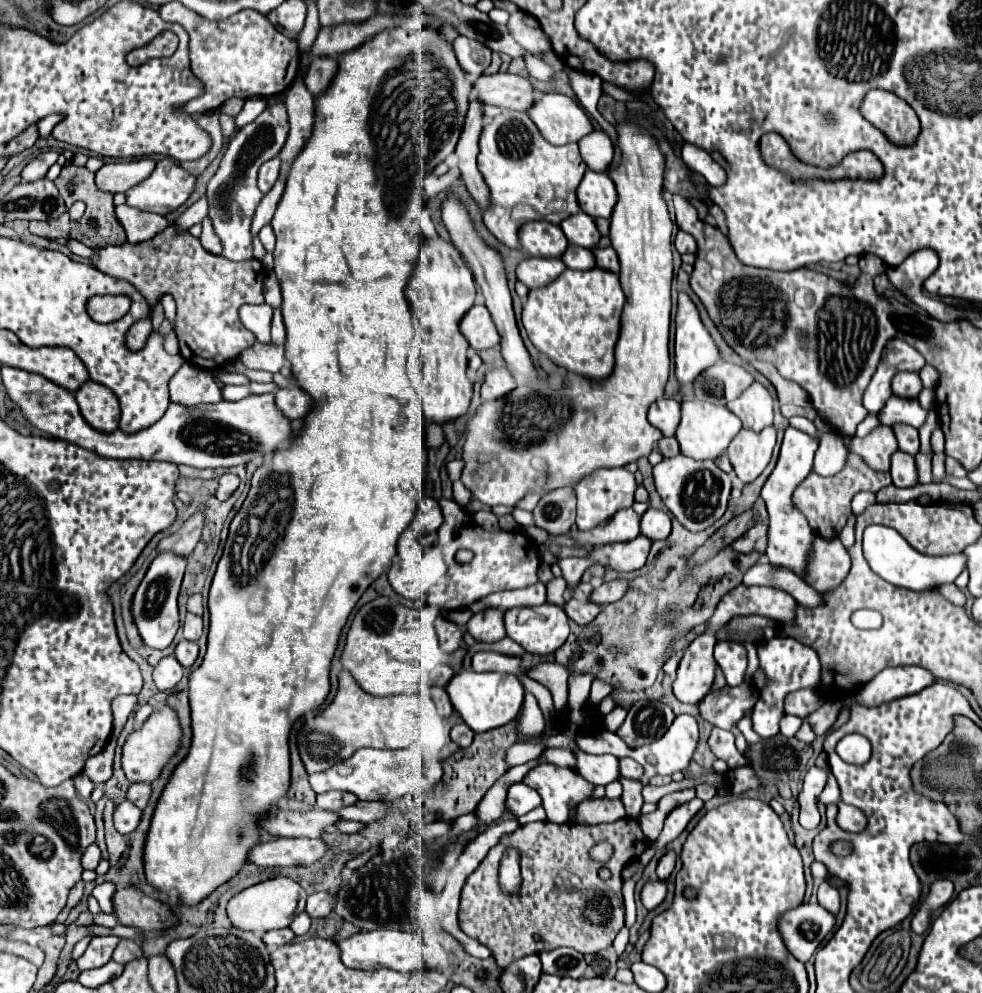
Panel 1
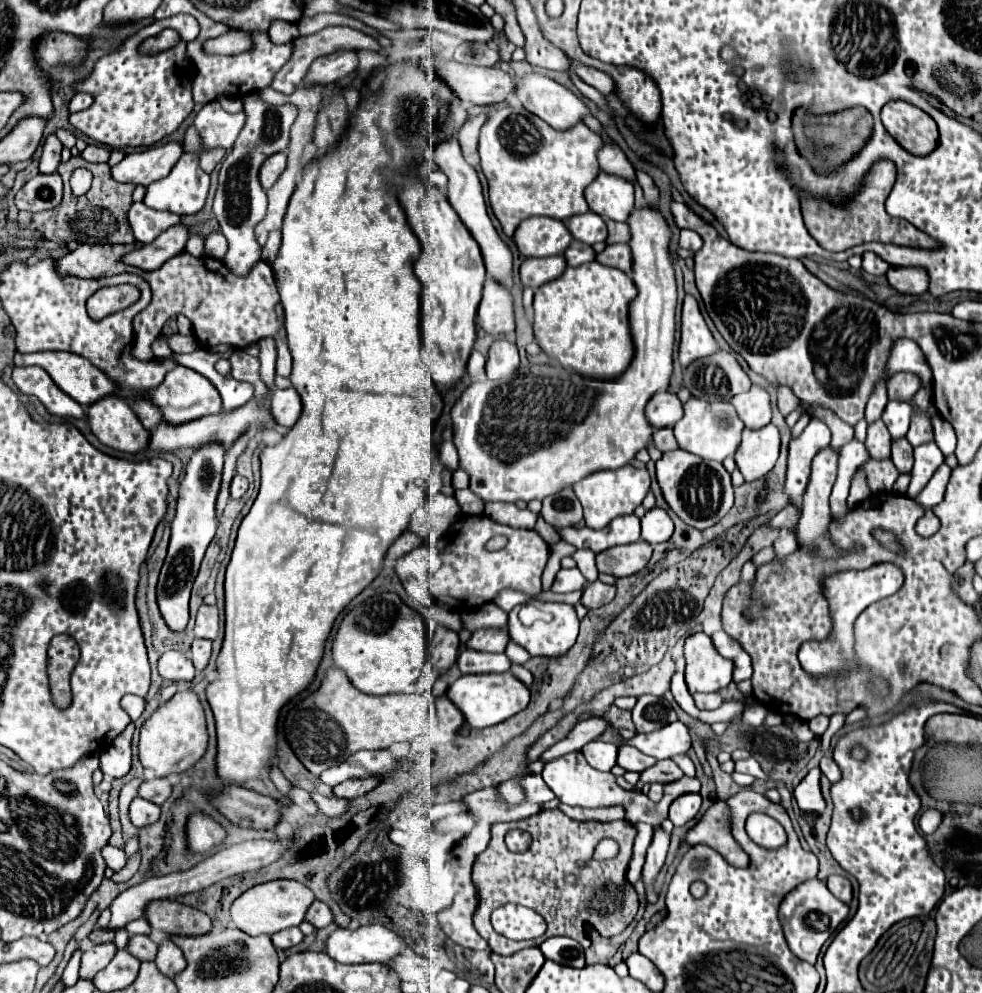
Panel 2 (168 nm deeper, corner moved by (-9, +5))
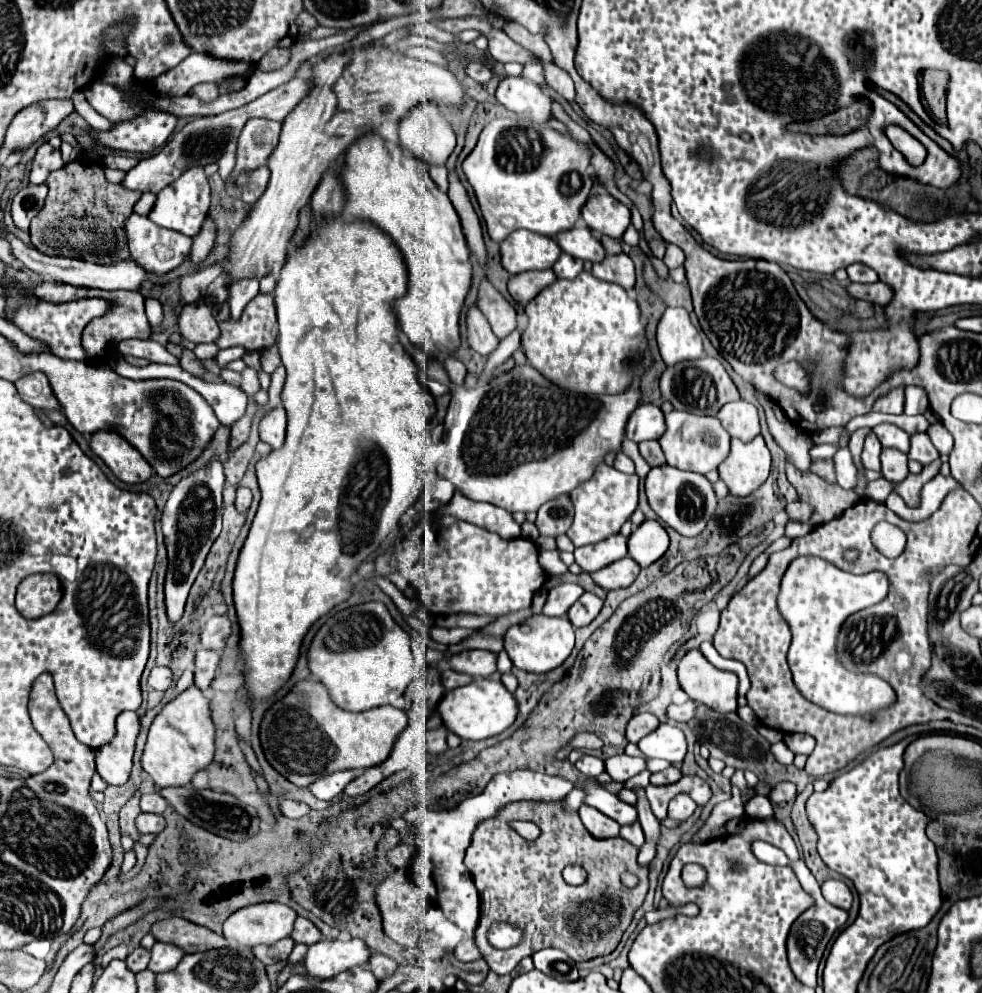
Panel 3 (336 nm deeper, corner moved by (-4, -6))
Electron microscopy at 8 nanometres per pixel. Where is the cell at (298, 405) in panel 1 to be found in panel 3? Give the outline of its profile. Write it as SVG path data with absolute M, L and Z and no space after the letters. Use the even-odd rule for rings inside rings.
M277 406L275 410L267 412L259 424L261 440L267 442L273 450L281 448L285 442L285 428L287 428L287 414L283 406Z

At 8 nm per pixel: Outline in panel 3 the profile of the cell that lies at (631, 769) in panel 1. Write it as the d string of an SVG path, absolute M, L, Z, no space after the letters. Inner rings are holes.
M627 754L611 756L605 760L605 772L615 780L615 782L627 782L635 774L645 770L645 760L643 758L631 758Z

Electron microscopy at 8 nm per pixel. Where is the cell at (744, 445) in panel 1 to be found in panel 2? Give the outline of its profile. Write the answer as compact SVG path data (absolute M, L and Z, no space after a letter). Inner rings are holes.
M776 425L762 429L744 429L742 443L736 451L736 465L746 481L762 479L776 463L780 451L780 433Z

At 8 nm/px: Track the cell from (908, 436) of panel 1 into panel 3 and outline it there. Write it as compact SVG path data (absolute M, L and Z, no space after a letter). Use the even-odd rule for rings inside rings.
M913 434L911 436L909 458L921 462L923 466L927 466L927 464L931 464L933 460L939 458L939 452L937 452L937 448L933 446L933 442L927 434Z

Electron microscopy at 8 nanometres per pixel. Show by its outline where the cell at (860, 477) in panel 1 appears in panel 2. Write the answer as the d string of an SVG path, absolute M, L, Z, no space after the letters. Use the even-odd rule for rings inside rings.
M868 459L860 467L860 471L864 471L870 491L892 491L892 485L900 475L890 459L884 459L884 461Z

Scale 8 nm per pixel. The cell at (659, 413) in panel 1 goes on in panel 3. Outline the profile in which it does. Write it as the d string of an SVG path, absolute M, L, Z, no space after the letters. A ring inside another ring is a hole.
M655 404L637 406L637 410L633 410L625 426L625 438L633 442L659 440L663 432L665 432L665 418L661 408Z

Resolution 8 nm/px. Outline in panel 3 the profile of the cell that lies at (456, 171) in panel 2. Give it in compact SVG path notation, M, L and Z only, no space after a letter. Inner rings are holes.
M417 106L399 122L399 142L427 164L445 164L455 148L455 132L439 106Z

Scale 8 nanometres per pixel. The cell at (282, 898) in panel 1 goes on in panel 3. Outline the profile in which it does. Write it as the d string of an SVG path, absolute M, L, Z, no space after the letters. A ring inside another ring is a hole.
M279 902L253 904L231 914L223 924L223 936L241 946L273 944L293 930L297 912Z

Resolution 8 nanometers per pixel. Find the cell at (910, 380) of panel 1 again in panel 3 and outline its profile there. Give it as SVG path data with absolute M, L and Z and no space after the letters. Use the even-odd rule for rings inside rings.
M895 388L889 394L881 396L875 406L873 412L885 412L885 414L903 414L903 388Z

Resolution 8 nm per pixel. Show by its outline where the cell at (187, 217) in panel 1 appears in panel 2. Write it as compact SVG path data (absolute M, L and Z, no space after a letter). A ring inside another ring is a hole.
M178 223L178 225L170 227L166 233L162 233L156 241L126 255L124 263L136 265L136 267L146 269L146 271L158 269L164 261L168 261L170 257L174 257L178 251L184 249L188 235L190 235L190 227Z

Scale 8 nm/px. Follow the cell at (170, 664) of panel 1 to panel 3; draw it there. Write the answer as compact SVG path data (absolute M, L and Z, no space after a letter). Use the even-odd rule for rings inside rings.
M155 666L149 674L149 686L153 690L167 690L171 684L171 670L165 666Z

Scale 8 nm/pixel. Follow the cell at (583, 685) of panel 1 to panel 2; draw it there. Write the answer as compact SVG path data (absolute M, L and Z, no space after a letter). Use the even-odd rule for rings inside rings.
M590 741L582 747L582 753L584 753L586 761L590 763L590 767L608 773L616 765L618 747L612 743L604 743L604 741Z

